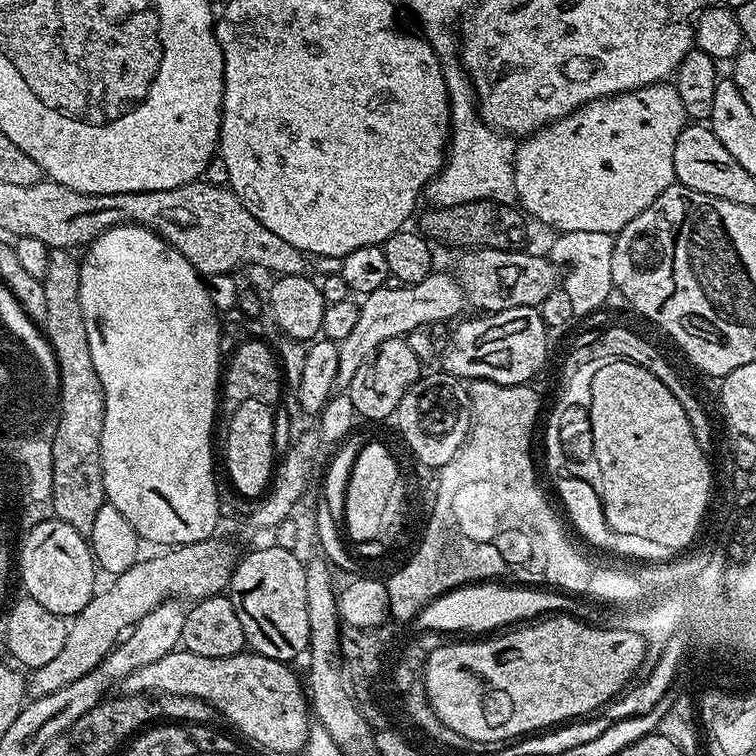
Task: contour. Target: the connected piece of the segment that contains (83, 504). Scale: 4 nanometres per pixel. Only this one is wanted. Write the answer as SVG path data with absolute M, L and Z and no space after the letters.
M69 249L50 250L49 269L46 270L44 289L46 290L46 318L42 322L44 337L58 362L60 375L60 421L57 424L57 449L53 455L53 500L52 515L57 520L74 526L74 530L88 534L94 526L98 510L106 502L104 495L104 475L100 457L100 439L104 421L104 391L98 382L98 370L94 370L94 358L90 358L90 338L86 334L86 322L82 318L80 305L81 268L79 259Z

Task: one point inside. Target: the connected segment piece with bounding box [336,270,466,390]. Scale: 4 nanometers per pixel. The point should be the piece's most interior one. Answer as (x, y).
(388, 313)

